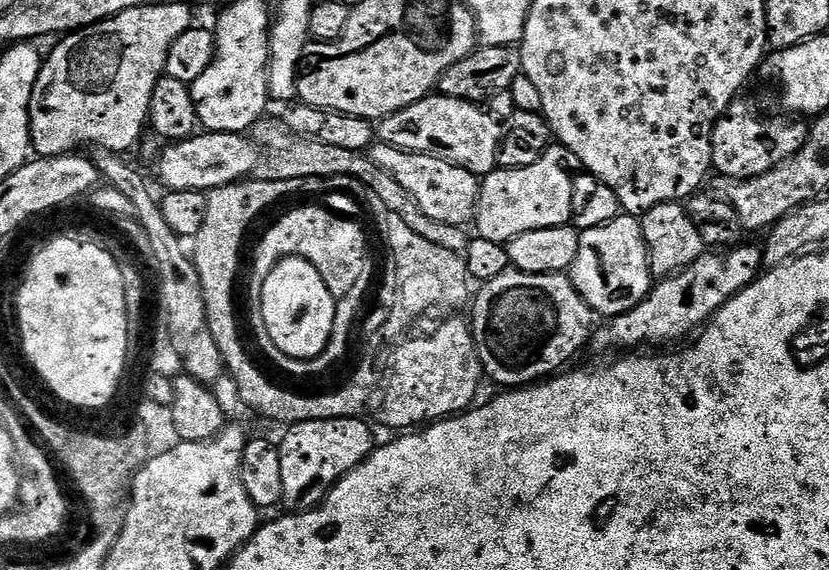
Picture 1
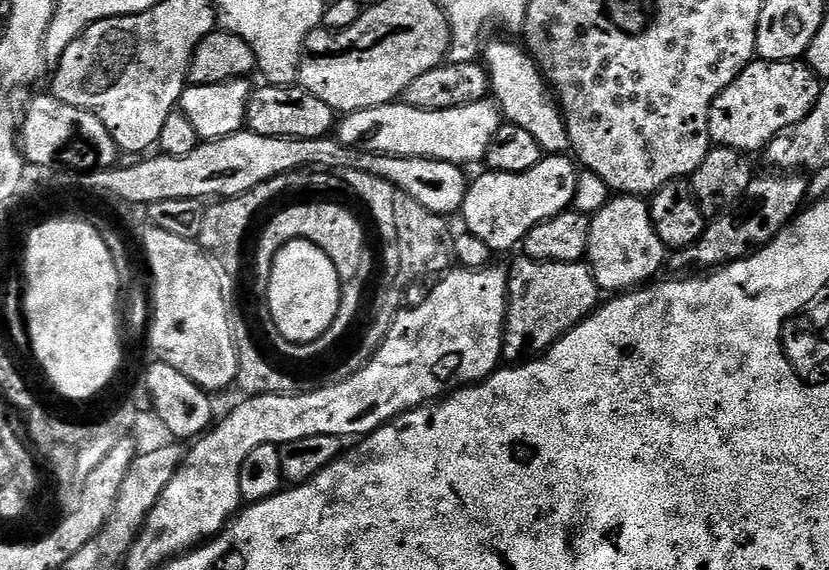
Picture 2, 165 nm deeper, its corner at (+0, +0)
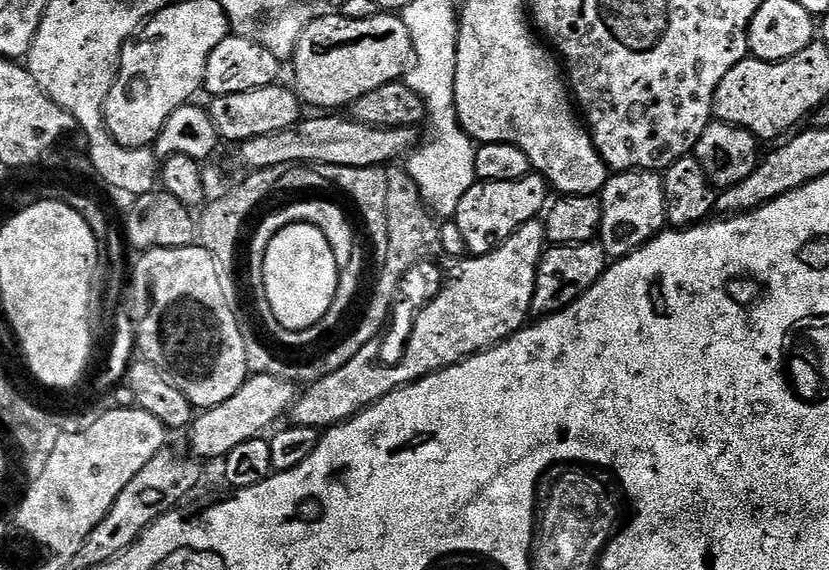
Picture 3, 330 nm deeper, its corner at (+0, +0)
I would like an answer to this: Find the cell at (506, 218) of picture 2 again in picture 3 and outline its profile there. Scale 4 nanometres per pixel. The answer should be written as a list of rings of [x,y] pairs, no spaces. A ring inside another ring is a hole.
[[[529,174],[526,178],[518,178],[514,182],[478,182],[462,194],[462,202],[458,202],[454,222],[458,230],[462,230],[464,247],[471,255],[485,256],[493,252],[504,240],[509,240],[526,222],[537,219],[545,211],[549,203],[550,185],[543,175]]]

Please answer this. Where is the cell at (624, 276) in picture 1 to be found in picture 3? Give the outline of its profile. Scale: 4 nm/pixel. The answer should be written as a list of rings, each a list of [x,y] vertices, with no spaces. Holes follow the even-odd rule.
[[[618,172],[609,175],[600,193],[602,222],[598,242],[609,257],[628,256],[665,231],[664,182],[660,172]]]

